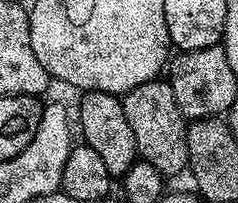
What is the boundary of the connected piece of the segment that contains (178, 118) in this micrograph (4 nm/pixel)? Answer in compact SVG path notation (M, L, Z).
M154 80L147 84L139 84L139 88L131 88L123 95L121 103L123 116L127 116L131 132L135 132L140 161L151 164L151 168L155 168L163 176L184 171L189 165L185 135L187 120L179 112L179 104L175 104L175 92L171 92L169 81Z

